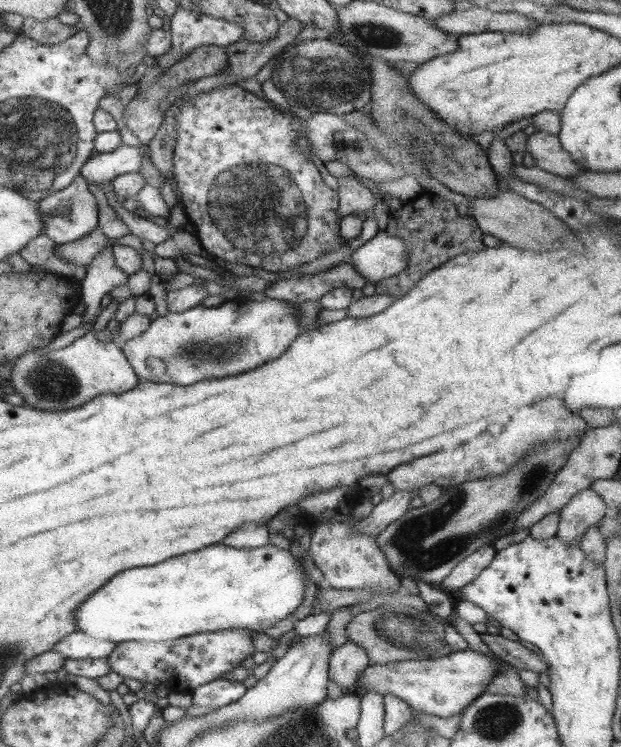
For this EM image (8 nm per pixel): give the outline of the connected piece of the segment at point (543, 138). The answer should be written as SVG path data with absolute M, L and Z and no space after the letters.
M536 131L528 138L524 154L530 153L536 167L562 177L574 177L585 169L579 166L560 143L557 135Z

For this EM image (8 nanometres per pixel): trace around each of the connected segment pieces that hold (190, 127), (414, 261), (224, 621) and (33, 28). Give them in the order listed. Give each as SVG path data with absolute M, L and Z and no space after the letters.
M239 85L216 88L212 92L202 92L196 98L190 98L177 112L177 136L174 150L174 177L182 192L181 204L190 221L198 230L198 240L203 249L212 253L214 257L228 262L246 264L254 268L261 267L268 272L286 271L298 268L302 264L308 264L334 250L338 250L345 244L345 239L340 235L340 217L338 217L338 191L329 188L322 179L318 168L312 161L308 161L296 145L298 132L284 111L278 111L270 106L268 99L261 92L248 92Z
M425 190L420 195L403 201L402 208L389 212L386 232L404 240L408 254L408 266L399 275L375 283L378 294L402 297L410 292L426 274L442 266L451 258L464 252L478 252L487 247L483 244L483 232L474 216L461 216L452 200Z
M215 543L156 566L124 570L86 599L75 618L80 632L117 643L160 642L229 629L264 632L304 602L306 576L310 580L290 550L272 543L253 549Z
M25 18L22 34L29 36L40 44L58 44L76 34L75 26L68 26L58 19L50 18L44 22L38 22L34 18Z

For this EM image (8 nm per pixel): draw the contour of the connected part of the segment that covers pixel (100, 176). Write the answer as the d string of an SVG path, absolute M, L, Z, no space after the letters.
M146 143L139 146L123 145L108 153L95 153L86 161L80 170L89 186L99 186L114 181L120 174L139 173L144 164L145 155L149 157L149 147Z

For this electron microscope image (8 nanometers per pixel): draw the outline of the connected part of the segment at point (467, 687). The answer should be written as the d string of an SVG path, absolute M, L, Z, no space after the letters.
M468 649L454 651L442 658L390 662L368 666L356 682L356 691L374 690L378 694L394 694L405 700L413 710L442 718L462 713L474 702L499 672L495 659Z

